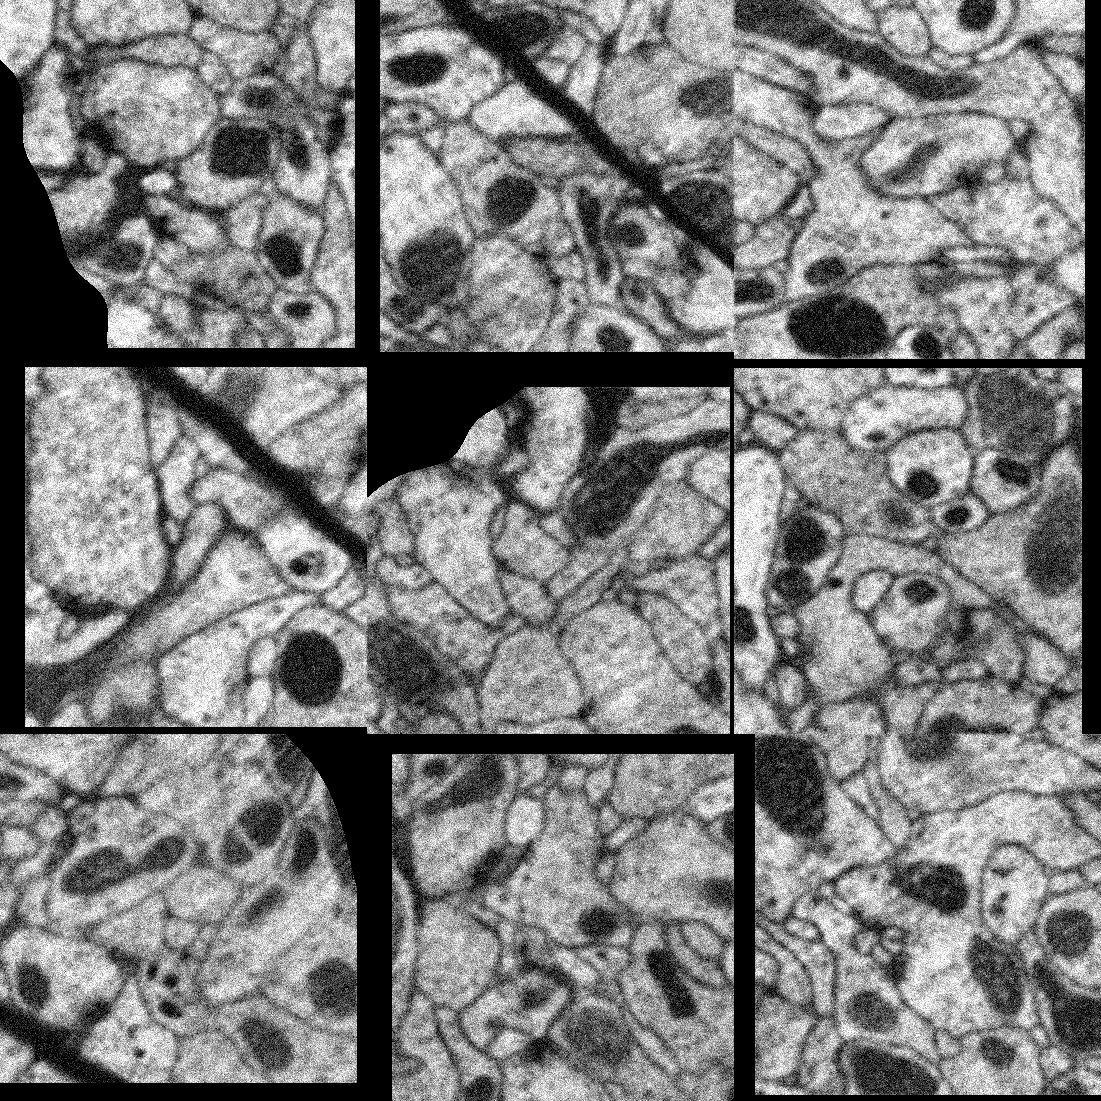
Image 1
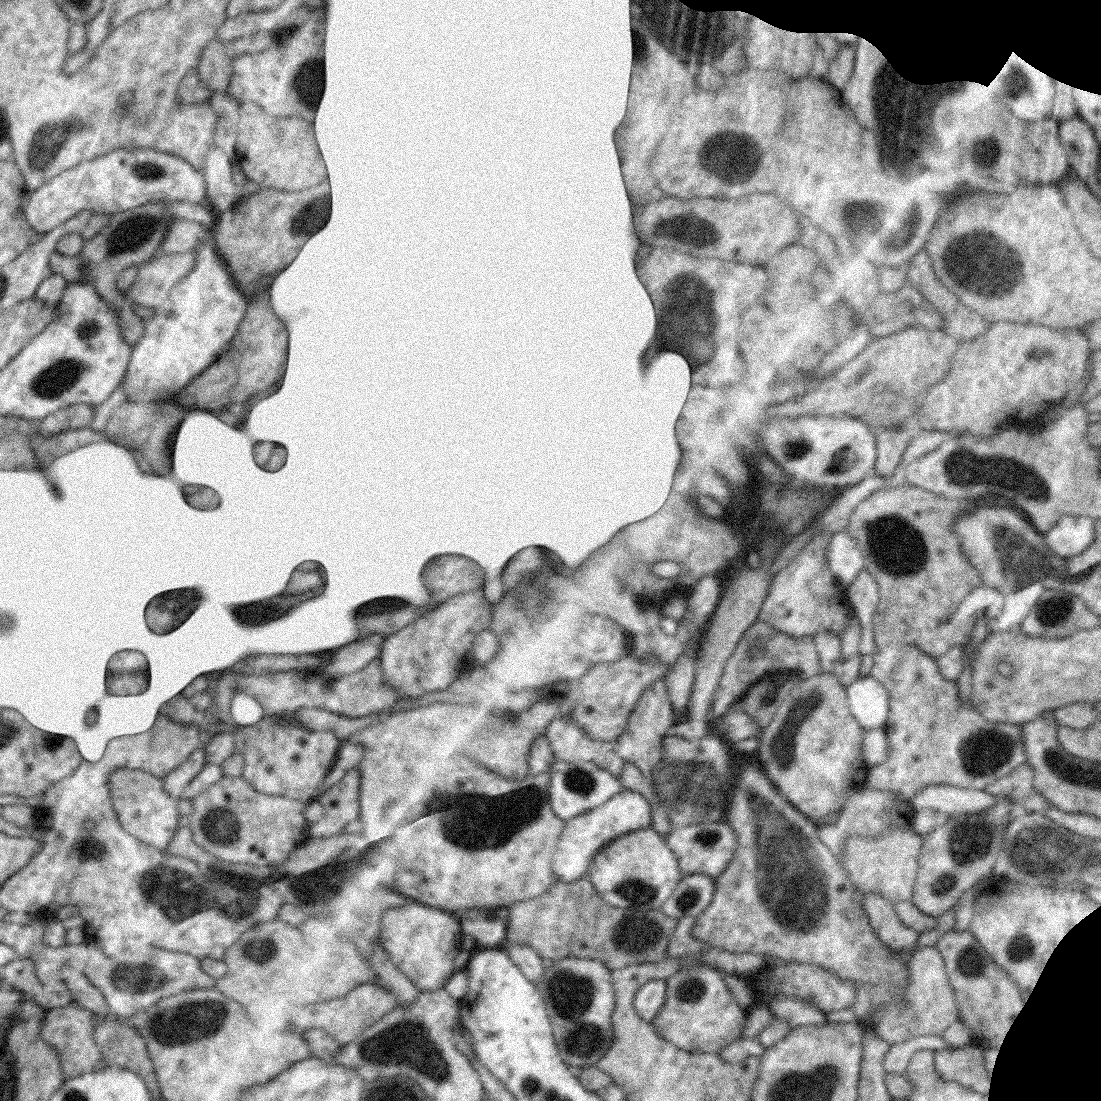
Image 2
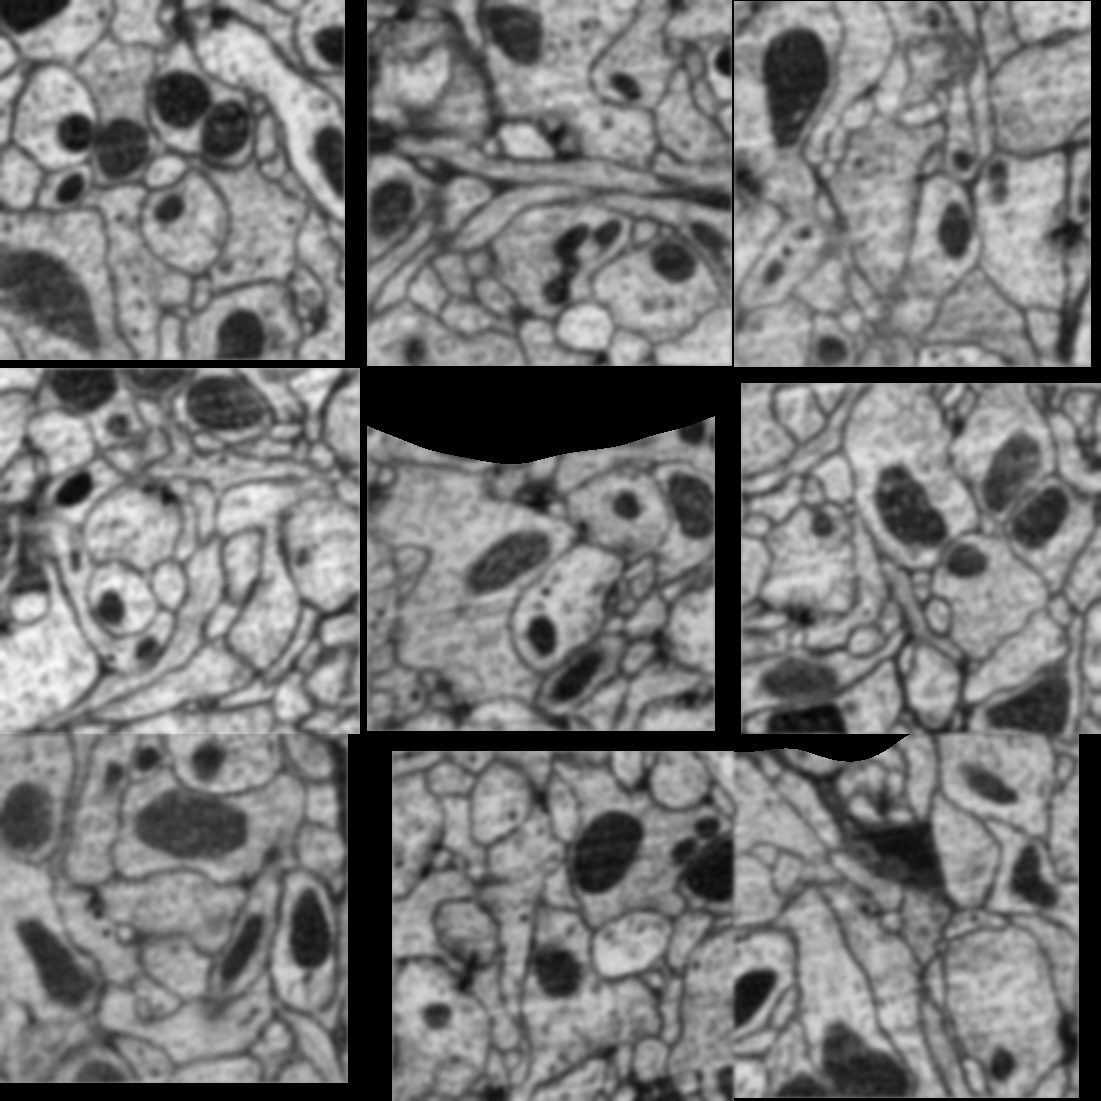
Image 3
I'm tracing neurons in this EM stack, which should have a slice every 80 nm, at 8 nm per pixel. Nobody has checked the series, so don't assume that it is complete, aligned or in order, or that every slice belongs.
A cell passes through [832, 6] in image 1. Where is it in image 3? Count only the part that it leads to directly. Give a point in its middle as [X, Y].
[186, 542]

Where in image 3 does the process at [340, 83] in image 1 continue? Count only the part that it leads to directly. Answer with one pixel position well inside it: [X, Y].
[931, 691]

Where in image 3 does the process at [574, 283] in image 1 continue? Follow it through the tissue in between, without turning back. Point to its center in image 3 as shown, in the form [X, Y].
[138, 527]

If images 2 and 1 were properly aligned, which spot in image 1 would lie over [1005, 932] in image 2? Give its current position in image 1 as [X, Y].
[522, 1090]

